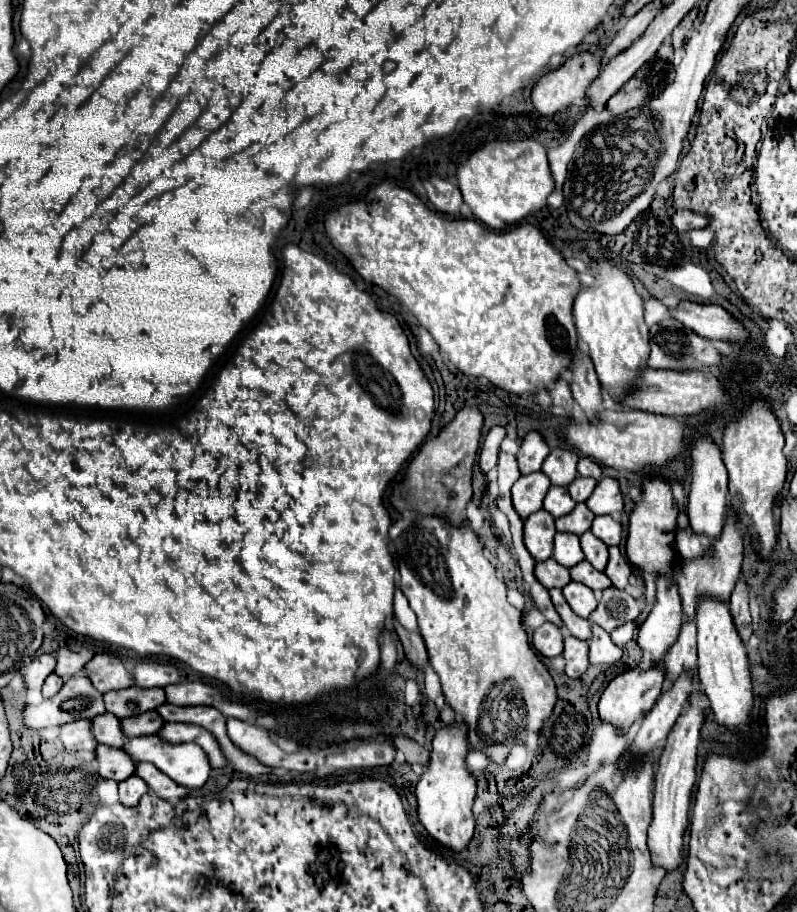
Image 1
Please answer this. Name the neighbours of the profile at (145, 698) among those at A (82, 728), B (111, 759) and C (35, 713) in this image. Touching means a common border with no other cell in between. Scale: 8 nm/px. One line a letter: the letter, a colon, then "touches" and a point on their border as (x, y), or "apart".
A: apart
B: apart
C: touches (103, 702)

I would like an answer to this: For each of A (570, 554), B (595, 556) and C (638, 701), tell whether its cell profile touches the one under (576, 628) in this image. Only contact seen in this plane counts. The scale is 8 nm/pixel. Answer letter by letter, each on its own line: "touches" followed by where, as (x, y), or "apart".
A: apart
B: apart
C: apart

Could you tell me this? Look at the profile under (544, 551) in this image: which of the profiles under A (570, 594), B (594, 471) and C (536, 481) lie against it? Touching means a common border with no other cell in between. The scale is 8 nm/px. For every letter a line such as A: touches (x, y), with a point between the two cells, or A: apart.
A: apart
B: apart
C: touches (532, 513)

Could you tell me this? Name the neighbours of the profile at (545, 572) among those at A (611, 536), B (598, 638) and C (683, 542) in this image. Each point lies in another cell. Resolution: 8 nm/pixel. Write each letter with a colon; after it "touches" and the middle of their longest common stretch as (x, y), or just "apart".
A: apart
B: apart
C: apart

